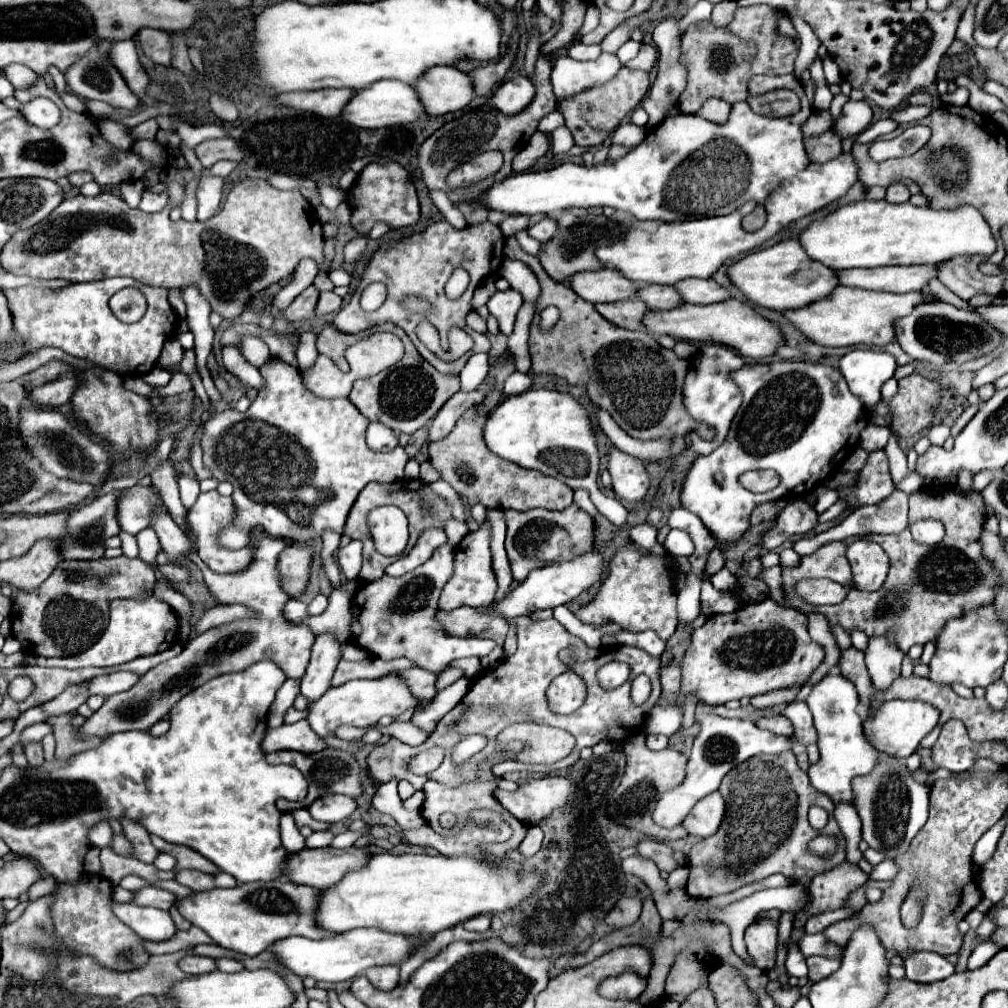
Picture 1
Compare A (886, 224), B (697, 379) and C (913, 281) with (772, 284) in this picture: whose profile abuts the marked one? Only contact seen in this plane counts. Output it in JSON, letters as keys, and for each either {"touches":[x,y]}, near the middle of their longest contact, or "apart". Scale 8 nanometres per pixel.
{"A":{"touches":[813,258]},"B":"apart","C":{"touches":[838,279]}}

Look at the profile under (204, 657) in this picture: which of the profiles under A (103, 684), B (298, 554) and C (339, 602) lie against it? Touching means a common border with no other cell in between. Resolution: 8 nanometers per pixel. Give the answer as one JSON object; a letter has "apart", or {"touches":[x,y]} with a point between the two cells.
{"A":{"touches":[125,690]},"B":{"touches":[278,561]},"C":{"touches":[305,626]}}

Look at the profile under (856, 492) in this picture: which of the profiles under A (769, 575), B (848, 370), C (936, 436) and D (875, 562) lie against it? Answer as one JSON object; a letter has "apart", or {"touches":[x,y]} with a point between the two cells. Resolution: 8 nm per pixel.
{"A":"apart","B":"apart","C":"apart","D":"apart"}

